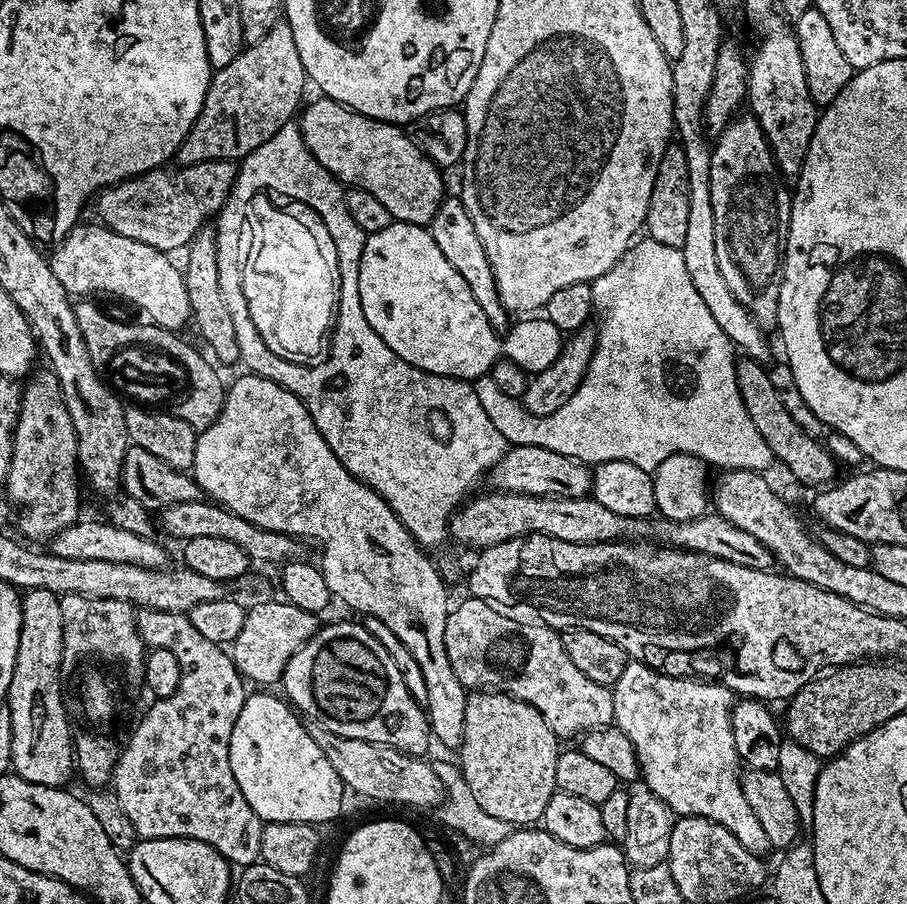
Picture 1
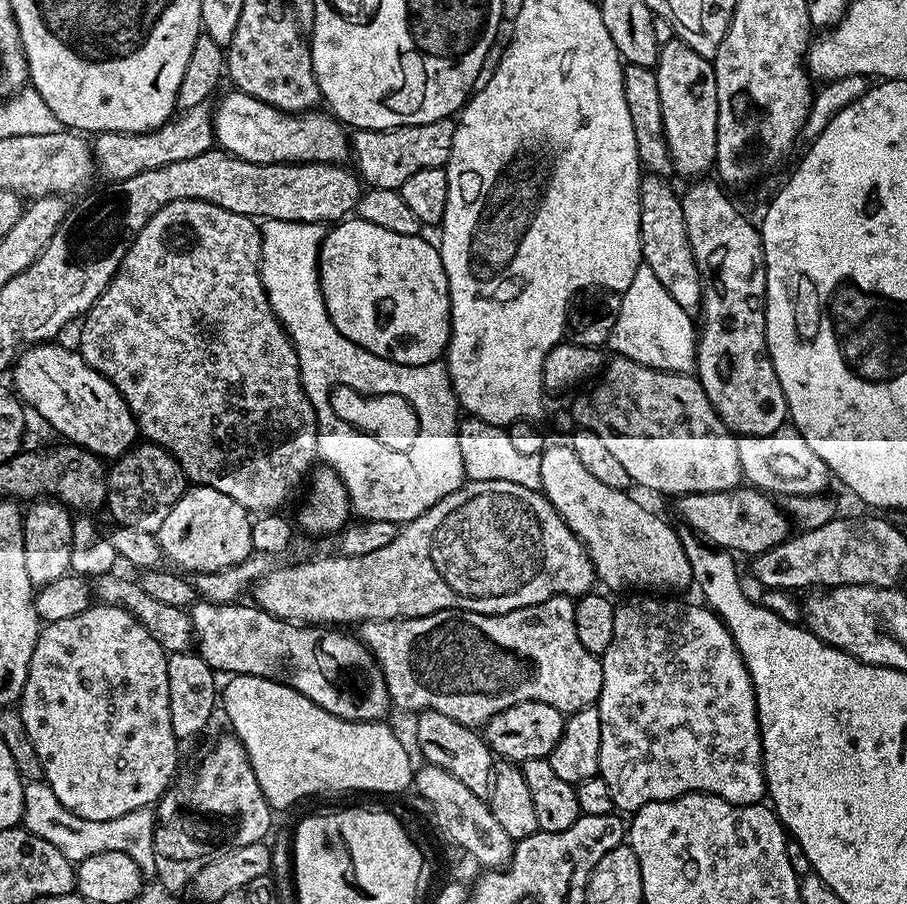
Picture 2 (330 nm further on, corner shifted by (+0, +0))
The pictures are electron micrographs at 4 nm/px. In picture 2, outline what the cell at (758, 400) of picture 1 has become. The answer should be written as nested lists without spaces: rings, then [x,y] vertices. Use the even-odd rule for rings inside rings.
[[[644,174],[640,177],[640,255],[642,263],[654,270],[666,294],[670,294],[682,310],[696,314],[700,312],[704,287],[690,250],[690,238],[686,234],[681,193],[675,192],[668,183],[662,176]]]

